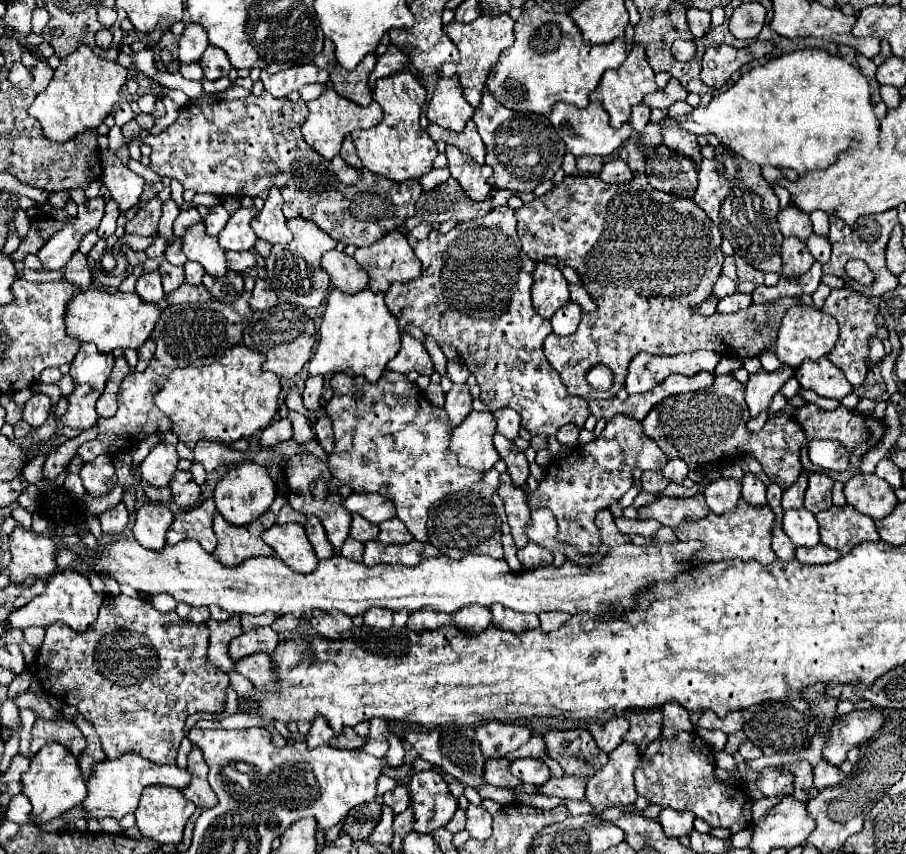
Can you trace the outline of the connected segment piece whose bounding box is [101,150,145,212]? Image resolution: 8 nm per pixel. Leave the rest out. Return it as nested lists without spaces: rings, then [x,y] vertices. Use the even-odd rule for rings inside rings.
[[[111,150],[101,152],[103,162],[103,184],[109,188],[111,196],[119,202],[121,210],[129,210],[139,202],[145,180],[131,172]]]

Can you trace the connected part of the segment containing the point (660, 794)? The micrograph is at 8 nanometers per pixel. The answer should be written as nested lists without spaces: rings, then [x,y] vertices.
[[[679,732],[671,740],[661,736],[661,738],[649,742],[649,746],[643,754],[643,762],[635,770],[635,790],[639,796],[645,796],[649,800],[649,804],[657,804],[661,808],[671,806],[675,810],[691,810],[697,818],[705,820],[711,828],[727,828],[727,830],[731,830],[731,834],[749,828],[753,822],[753,812],[751,812],[751,806],[755,802],[753,796],[743,786],[739,786],[739,792],[737,792],[735,786],[729,786],[715,778],[713,752],[695,732]]]

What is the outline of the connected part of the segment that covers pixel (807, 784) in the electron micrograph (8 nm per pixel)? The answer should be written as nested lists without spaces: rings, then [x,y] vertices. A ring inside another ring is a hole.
[[[793,762],[793,764],[787,764],[783,768],[793,770],[793,774],[795,774],[793,798],[801,800],[801,802],[807,802],[809,800],[807,792],[813,788],[813,770],[811,770],[809,762]]]

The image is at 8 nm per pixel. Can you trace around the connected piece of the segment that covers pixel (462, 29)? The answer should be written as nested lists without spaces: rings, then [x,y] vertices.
[[[501,14],[501,16],[479,16],[477,20],[469,22],[469,24],[459,24],[459,22],[451,22],[447,24],[443,30],[449,36],[449,40],[459,48],[461,60],[459,64],[445,64],[441,68],[441,76],[457,76],[459,78],[459,86],[463,88],[463,98],[467,98],[471,102],[473,108],[477,108],[481,104],[481,96],[485,90],[485,80],[487,74],[491,70],[491,66],[497,62],[499,54],[509,48],[515,40],[513,36],[513,24],[515,20],[511,20],[509,14]]]

